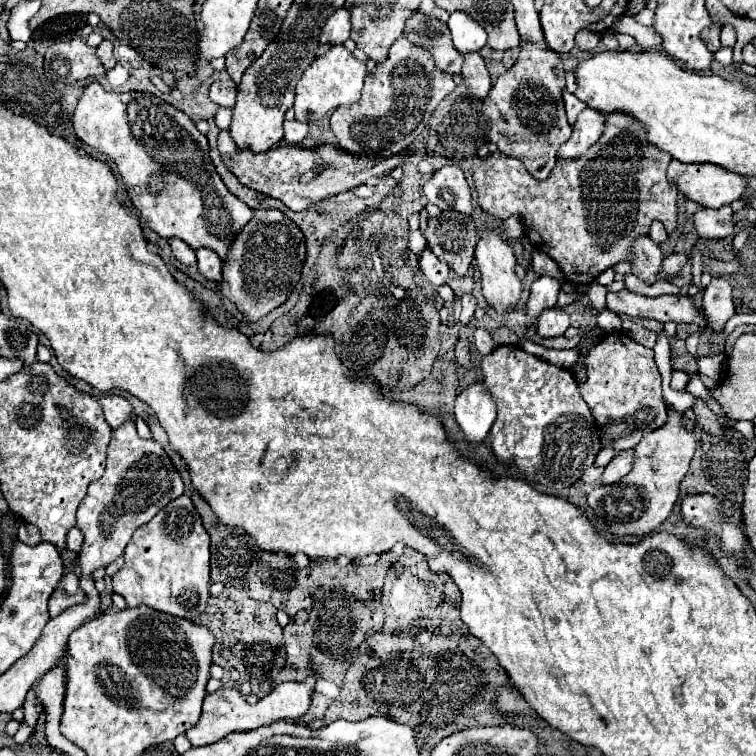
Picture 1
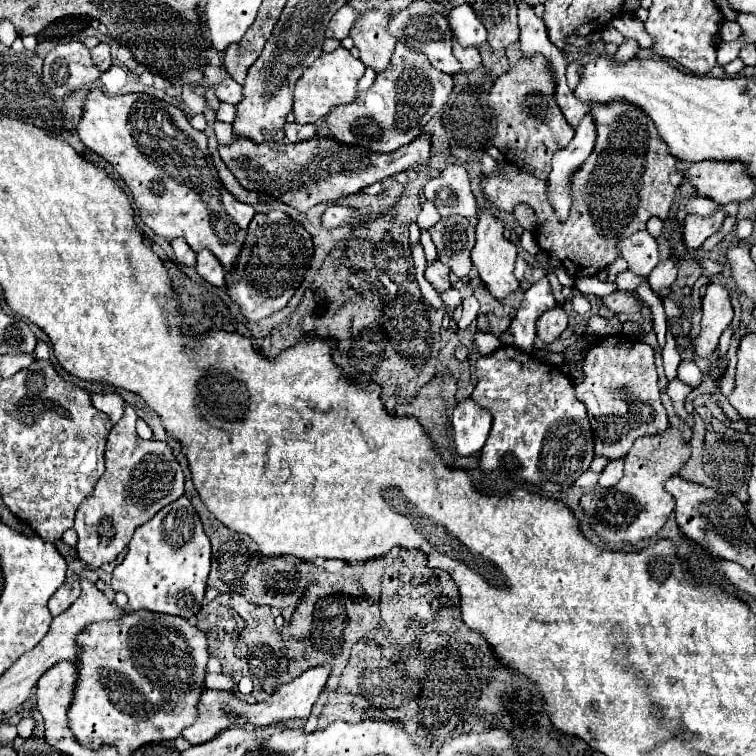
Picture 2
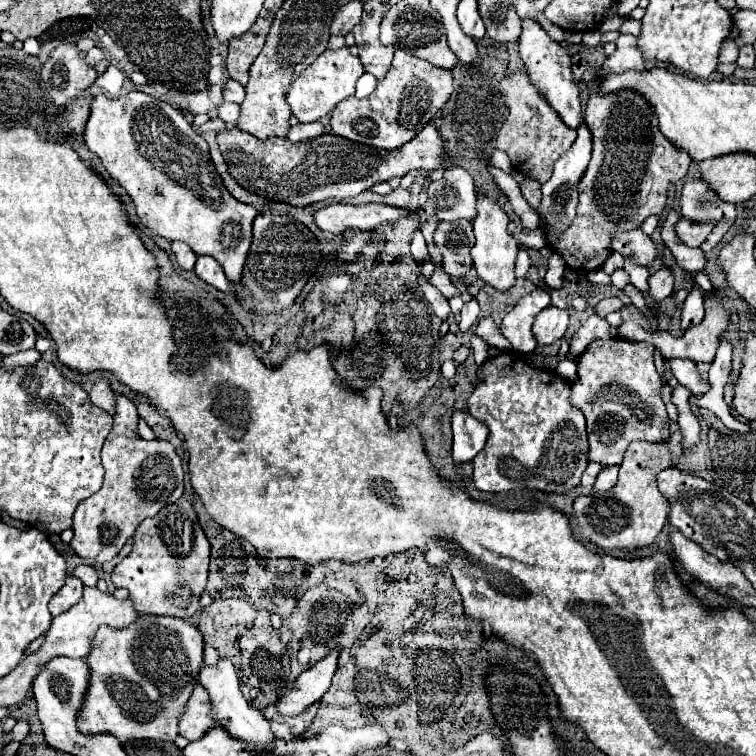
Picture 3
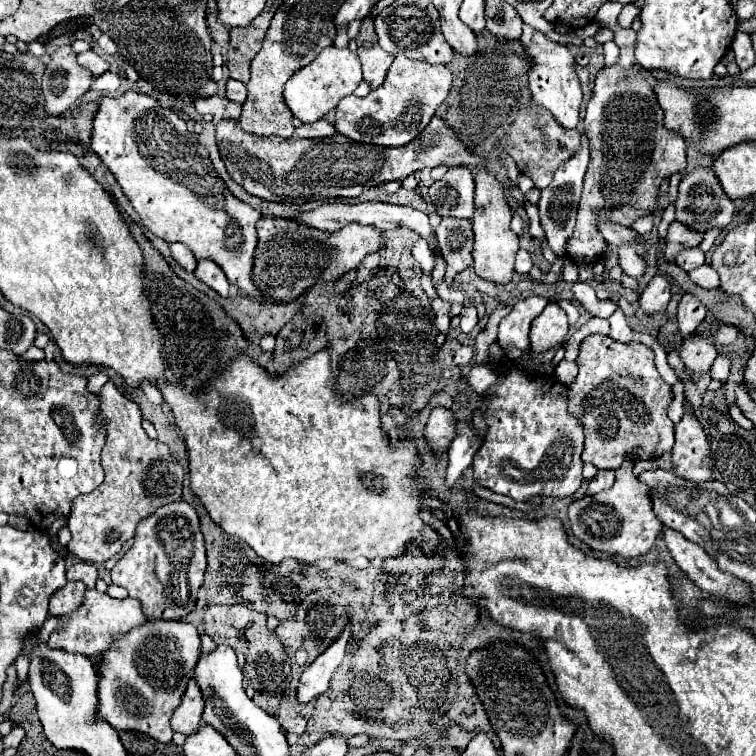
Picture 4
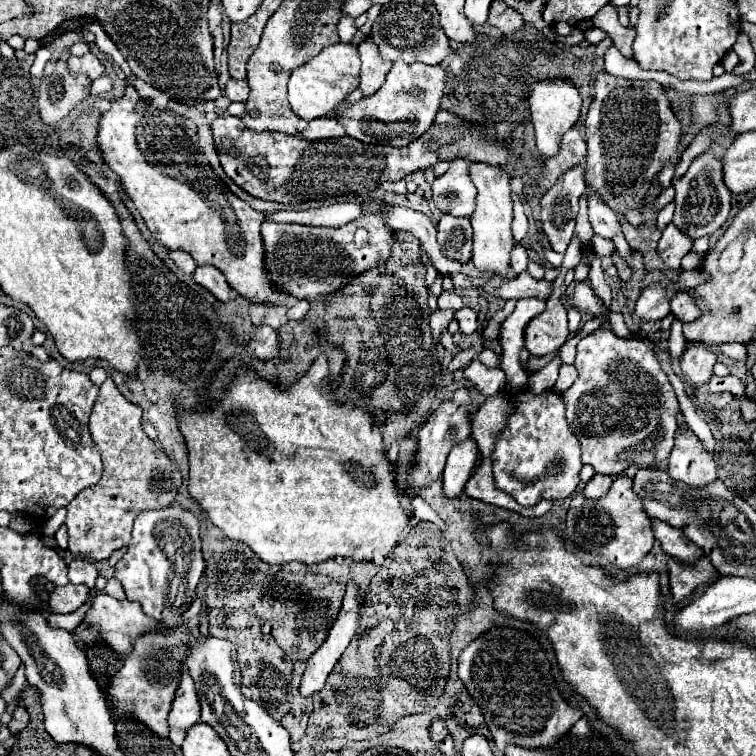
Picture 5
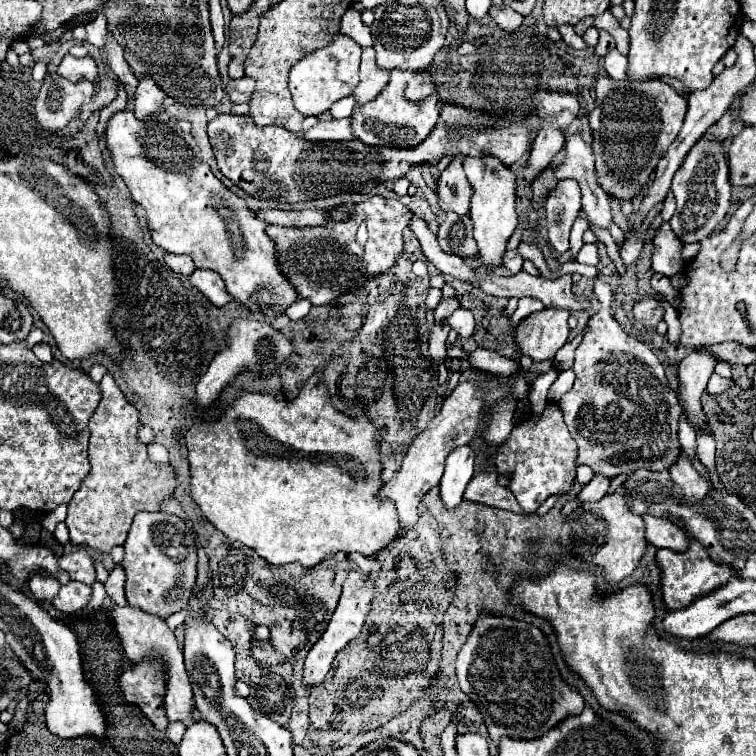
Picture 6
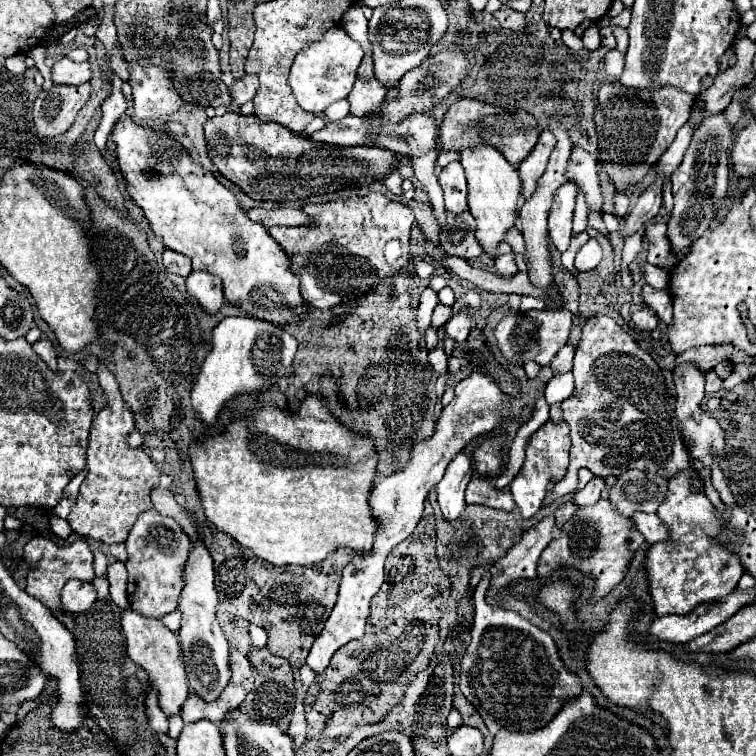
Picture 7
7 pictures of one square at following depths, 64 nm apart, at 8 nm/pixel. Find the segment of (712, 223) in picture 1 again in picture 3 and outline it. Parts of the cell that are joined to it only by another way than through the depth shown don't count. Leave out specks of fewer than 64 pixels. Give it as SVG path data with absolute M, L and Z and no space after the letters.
M680 218L680 222L674 226L674 232L676 232L680 242L696 248L706 240L706 236L712 232L712 228L714 228L714 224L708 224L708 222L696 224L696 222L690 222L686 218Z

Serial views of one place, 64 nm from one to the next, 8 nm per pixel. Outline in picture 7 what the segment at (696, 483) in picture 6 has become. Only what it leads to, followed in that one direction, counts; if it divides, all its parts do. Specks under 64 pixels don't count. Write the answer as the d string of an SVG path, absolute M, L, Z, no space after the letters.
M680 474L668 482L668 492L656 514L670 536L664 542L652 544L644 556L654 616L688 614L700 604L722 602L738 586L744 568L736 554L716 542L722 520L712 502L702 492L692 492L688 474Z

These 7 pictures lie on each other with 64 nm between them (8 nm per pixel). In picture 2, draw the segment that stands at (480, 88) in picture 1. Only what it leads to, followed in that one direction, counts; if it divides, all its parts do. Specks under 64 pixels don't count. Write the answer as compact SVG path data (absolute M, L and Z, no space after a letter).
M452 36L452 50L456 54L456 58L462 64L462 70L474 70L480 66L480 54L476 48L460 48L460 44L456 44L456 36Z

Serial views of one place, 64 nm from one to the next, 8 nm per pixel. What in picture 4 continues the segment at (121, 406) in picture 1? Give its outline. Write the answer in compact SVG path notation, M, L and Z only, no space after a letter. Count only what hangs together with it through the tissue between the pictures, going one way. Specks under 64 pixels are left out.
M96 372L96 374L90 376L90 380L88 380L88 388L90 388L94 394L98 394L100 388L102 388L108 380L110 380L110 378L108 378L106 372Z

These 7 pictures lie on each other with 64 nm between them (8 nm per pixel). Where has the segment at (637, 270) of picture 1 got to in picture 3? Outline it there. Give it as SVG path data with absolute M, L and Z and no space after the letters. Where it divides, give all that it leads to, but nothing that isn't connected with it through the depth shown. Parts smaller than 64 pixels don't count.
M638 228L632 232L616 232L616 236L612 236L610 244L612 244L612 250L632 256L634 262L642 264L642 266L650 266L652 260L656 258L654 242L650 240L650 236L646 236Z

